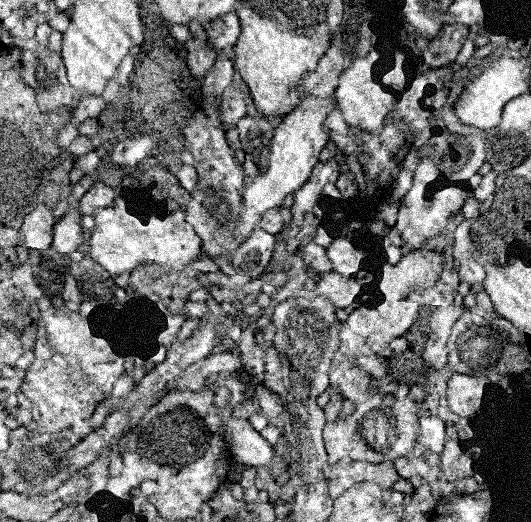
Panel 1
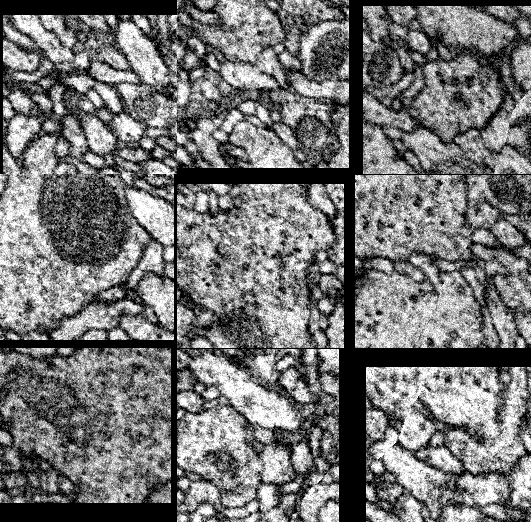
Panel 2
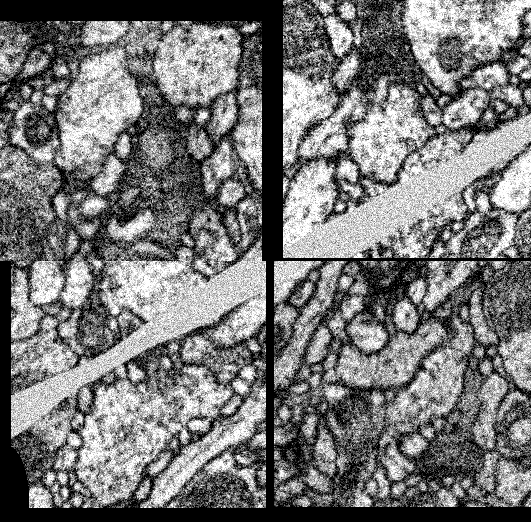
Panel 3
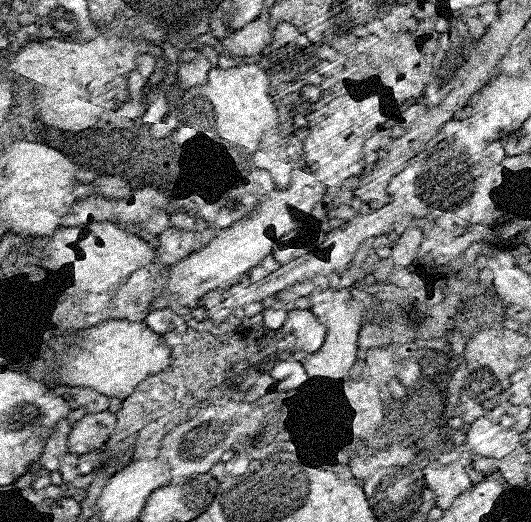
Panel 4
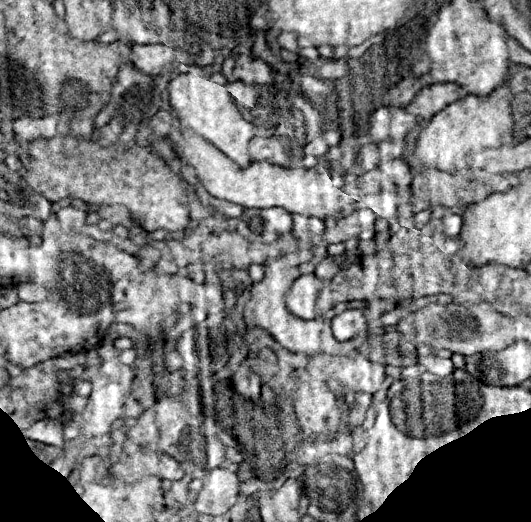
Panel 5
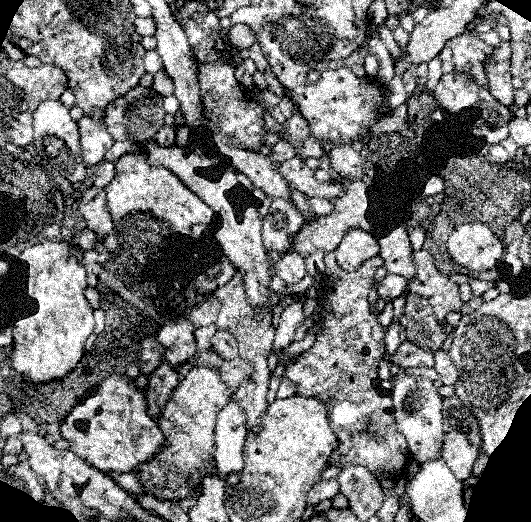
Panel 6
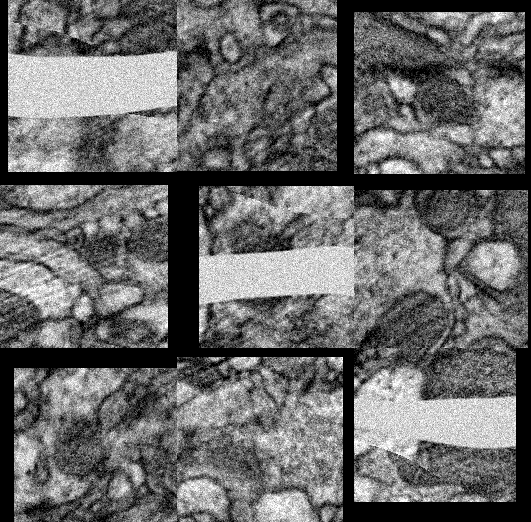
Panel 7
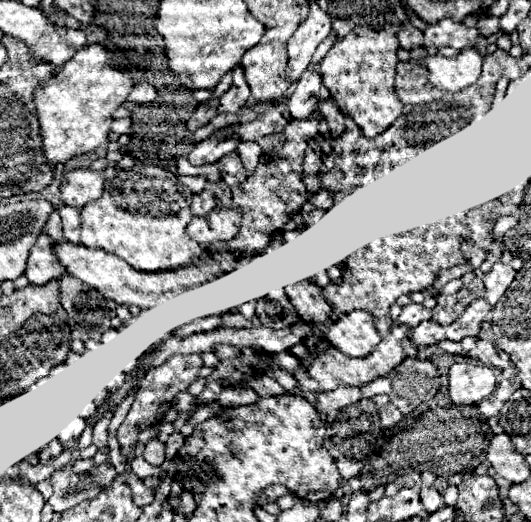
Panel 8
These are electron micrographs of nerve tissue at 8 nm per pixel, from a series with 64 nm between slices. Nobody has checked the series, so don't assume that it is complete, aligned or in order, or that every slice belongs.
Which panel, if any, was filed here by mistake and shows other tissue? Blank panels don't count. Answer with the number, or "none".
2

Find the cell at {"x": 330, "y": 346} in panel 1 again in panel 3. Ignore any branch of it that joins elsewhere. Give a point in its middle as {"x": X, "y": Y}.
{"x": 356, "y": 419}

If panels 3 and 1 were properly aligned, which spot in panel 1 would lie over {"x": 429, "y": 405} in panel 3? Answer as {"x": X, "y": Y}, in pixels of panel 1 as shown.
{"x": 383, "y": 325}

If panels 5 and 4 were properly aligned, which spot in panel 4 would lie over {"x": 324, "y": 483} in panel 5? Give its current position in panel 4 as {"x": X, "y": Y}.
{"x": 400, "y": 492}

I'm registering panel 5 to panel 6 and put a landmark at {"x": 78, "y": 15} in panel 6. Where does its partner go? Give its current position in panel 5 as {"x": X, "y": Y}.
{"x": 23, "y": 65}

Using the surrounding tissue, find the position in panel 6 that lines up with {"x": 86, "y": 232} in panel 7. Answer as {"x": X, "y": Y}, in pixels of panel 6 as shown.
{"x": 174, "y": 107}

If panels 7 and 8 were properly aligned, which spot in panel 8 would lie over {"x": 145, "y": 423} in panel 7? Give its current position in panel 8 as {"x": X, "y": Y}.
{"x": 148, "y": 510}

